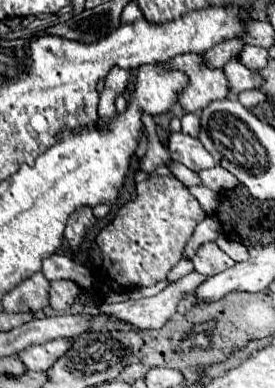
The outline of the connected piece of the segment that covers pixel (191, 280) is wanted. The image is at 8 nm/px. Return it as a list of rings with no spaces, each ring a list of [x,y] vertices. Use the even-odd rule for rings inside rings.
[[[191,272],[187,276],[183,276],[179,282],[169,284],[165,290],[161,290],[159,294],[151,296],[151,298],[139,298],[139,300],[125,300],[125,302],[117,302],[117,304],[107,304],[103,302],[99,306],[99,312],[131,324],[139,330],[153,330],[153,328],[161,328],[171,314],[177,310],[177,304],[181,300],[181,296],[193,294],[195,288],[205,280],[205,276]]]

